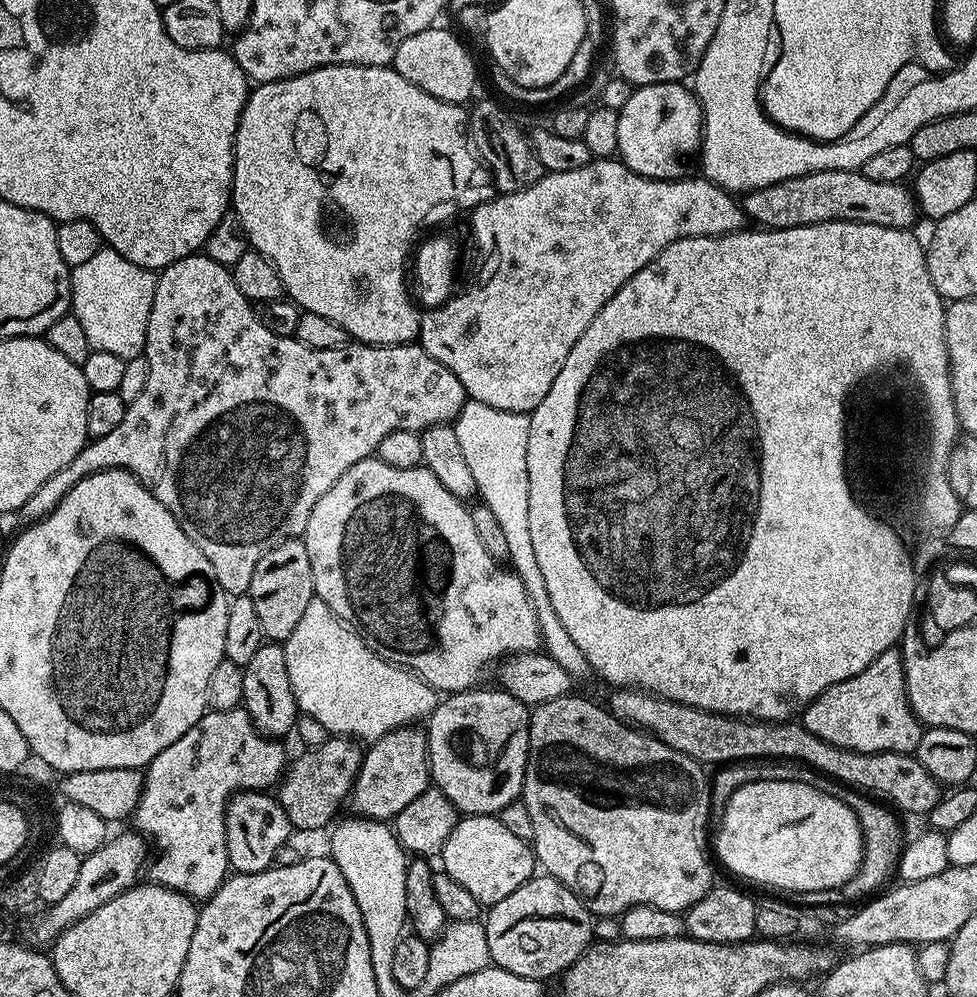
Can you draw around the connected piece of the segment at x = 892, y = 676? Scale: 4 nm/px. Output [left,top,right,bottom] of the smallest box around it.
[802,646,922,753]

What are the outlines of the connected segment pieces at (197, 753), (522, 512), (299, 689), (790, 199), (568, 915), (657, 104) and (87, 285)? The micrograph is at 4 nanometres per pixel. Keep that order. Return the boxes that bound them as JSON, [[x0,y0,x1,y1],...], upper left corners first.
[[130,706,286,902],[454,399,589,677],[282,598,436,742],[742,170,918,230],[483,874,593,981],[618,83,702,180],[71,246,157,362]]

